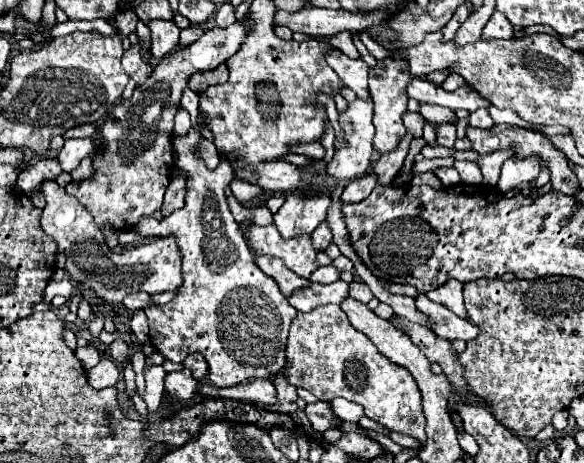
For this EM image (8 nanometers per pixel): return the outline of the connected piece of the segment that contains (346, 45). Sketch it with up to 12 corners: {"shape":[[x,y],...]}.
{"shape":[[340,32],[317,39],[330,43],[351,59],[360,58],[351,33]]}

